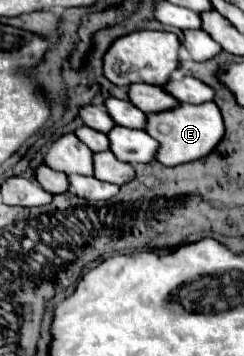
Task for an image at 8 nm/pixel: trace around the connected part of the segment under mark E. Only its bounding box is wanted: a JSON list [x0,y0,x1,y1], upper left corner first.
[145,101,225,167]

